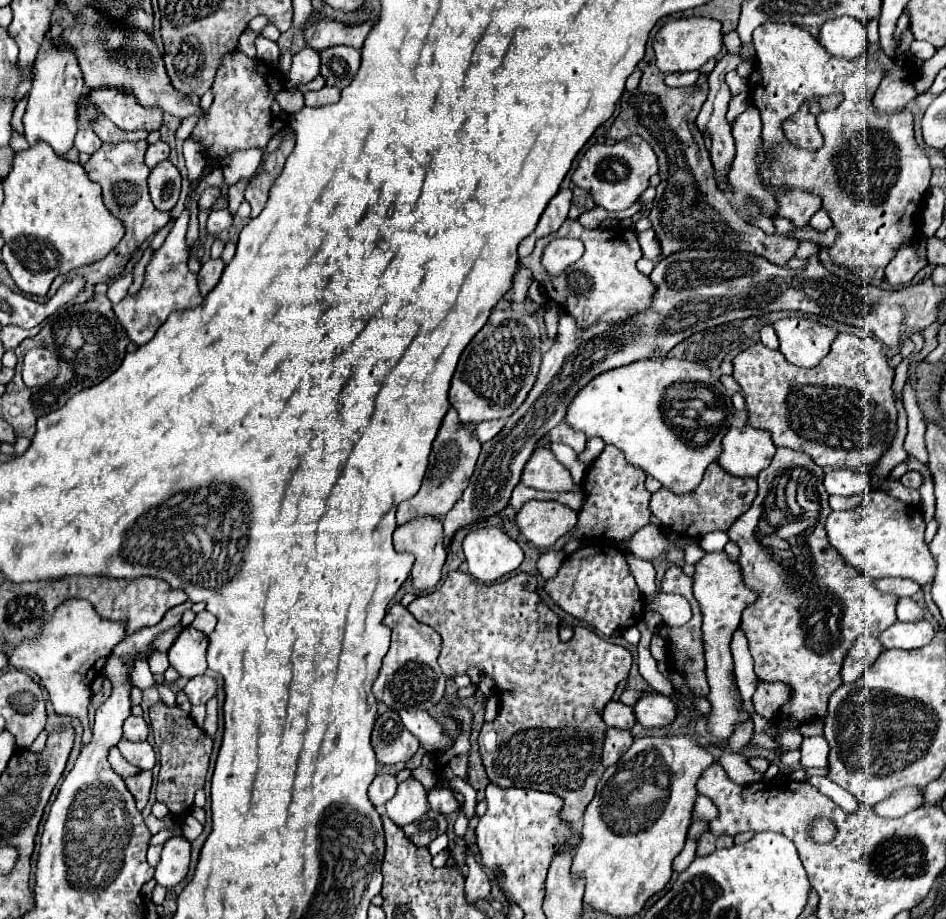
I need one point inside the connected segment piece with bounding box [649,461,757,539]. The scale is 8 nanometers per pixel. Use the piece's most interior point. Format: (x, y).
(720, 498)

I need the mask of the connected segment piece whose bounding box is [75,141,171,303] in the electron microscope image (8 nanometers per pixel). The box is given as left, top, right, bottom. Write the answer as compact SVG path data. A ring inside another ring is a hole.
M123 141L123 143L103 143L99 147L99 151L95 151L91 155L91 159L83 165L87 175L101 185L103 189L103 203L105 207L125 225L125 235L119 241L119 245L105 257L99 259L97 263L89 263L79 267L79 275L83 275L87 279L87 285L83 289L83 293L79 293L75 297L75 303L85 303L93 299L93 289L97 283L107 283L115 277L119 277L127 265L127 261L131 259L131 255L139 249L141 243L145 243L151 235L155 235L159 229L163 229L169 223L169 213L163 213L159 209L155 209L155 205L151 203L149 197L149 189L147 189L147 177L151 173L151 169L145 165L143 157L147 151L149 143L147 141Z

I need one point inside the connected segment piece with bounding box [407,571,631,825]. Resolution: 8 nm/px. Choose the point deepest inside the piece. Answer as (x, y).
(549, 734)

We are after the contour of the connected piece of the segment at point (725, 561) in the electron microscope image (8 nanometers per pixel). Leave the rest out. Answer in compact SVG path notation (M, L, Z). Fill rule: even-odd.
M705 553L705 557L695 565L693 595L699 601L703 613L701 631L703 631L703 649L705 649L705 673L707 673L707 683L711 687L707 695L707 701L711 703L711 711L707 715L707 731L717 741L729 741L739 723L753 719L751 713L743 707L739 687L735 683L729 641L733 631L741 623L743 609L755 603L759 595L743 583L743 573L739 563L731 561L727 553Z

